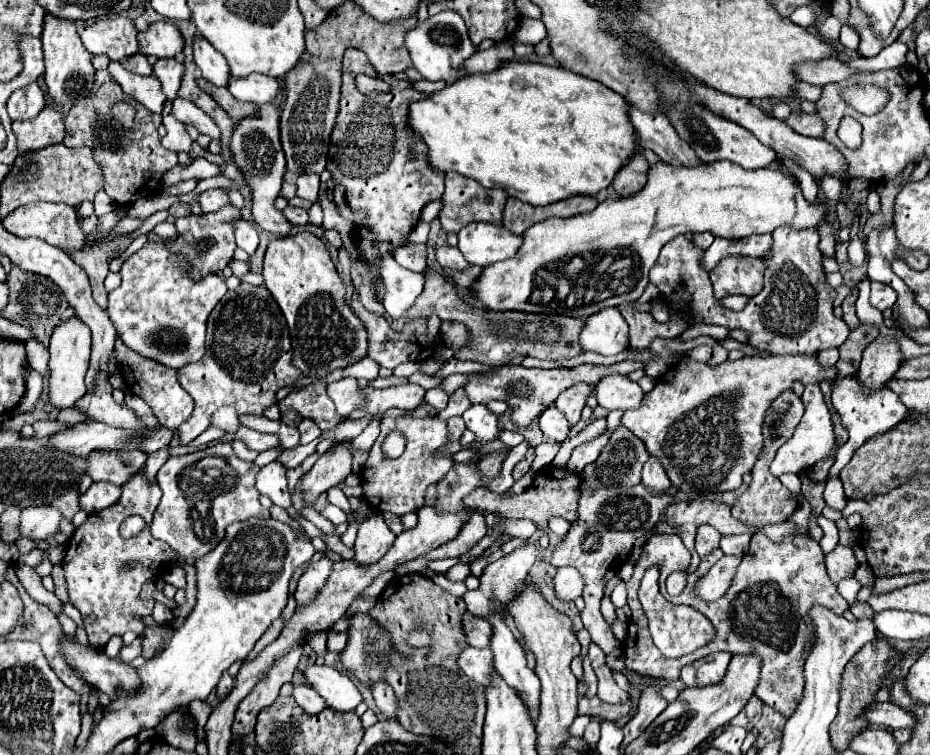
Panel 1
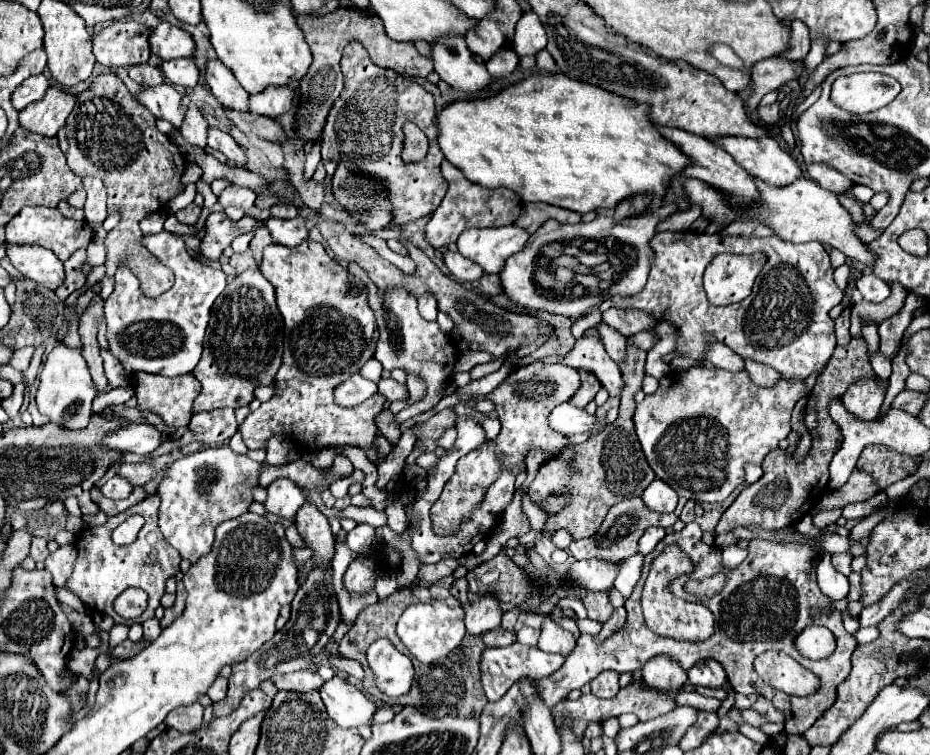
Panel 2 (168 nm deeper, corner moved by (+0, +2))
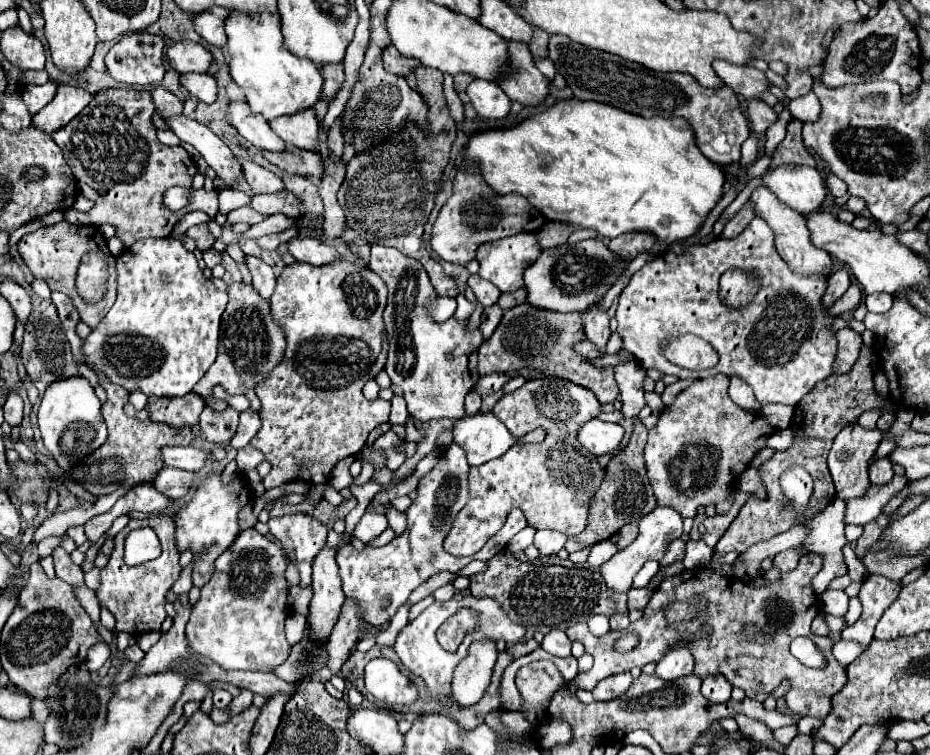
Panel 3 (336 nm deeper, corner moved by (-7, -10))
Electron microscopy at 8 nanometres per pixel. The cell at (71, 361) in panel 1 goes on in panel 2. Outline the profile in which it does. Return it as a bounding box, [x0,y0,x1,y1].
[37,343,99,429]

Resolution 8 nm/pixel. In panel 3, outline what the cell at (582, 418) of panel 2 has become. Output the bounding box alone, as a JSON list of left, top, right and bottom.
[578,419,624,455]

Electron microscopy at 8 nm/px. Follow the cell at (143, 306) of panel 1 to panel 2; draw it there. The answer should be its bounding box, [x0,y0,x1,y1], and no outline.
[105,231,227,377]

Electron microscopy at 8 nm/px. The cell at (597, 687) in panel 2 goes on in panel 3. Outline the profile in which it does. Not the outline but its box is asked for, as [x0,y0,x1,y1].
[592,673,632,701]

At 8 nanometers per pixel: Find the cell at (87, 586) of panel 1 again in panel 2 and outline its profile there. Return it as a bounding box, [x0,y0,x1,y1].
[67,495,181,625]

